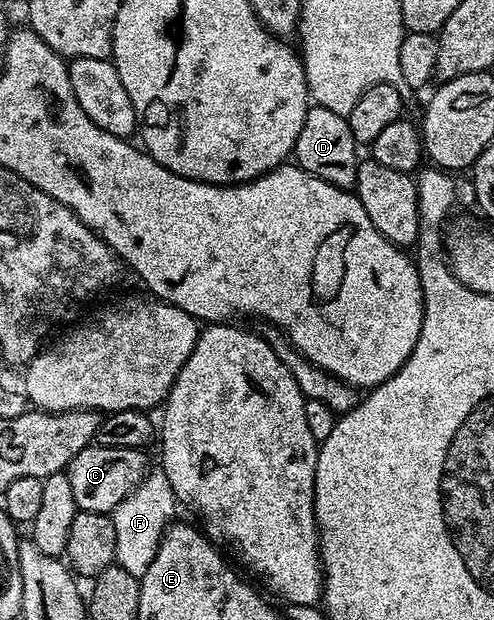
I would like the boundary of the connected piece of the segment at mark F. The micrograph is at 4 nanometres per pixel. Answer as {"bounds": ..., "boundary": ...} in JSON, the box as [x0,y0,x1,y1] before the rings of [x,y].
{"bounds":[110,471,178,577],"boundary":[[[162,471],[149,472],[144,482],[122,503],[118,503],[118,507],[110,515],[116,539],[115,564],[130,571],[130,575],[143,577],[146,567],[150,567],[158,551],[165,529],[177,516],[176,509],[178,510],[178,502],[174,495],[174,487],[170,487],[170,479],[166,479]]]}

